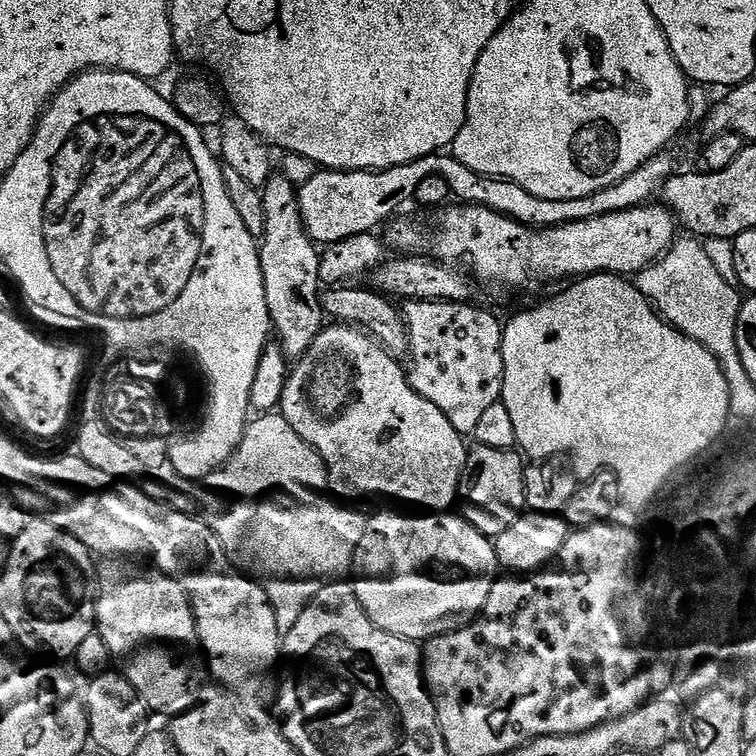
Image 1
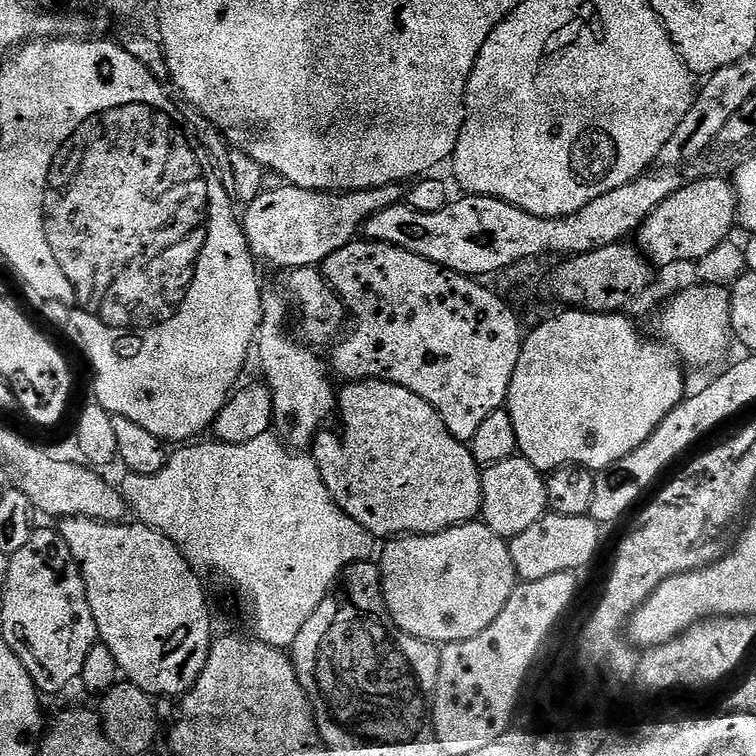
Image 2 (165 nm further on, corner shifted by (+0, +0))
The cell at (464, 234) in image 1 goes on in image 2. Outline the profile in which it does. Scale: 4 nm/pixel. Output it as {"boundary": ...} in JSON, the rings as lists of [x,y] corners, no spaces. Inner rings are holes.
{"boundary":[[[708,176],[705,180],[696,180],[685,183],[682,190],[670,194],[662,206],[654,210],[635,233],[634,240],[638,245],[645,260],[653,265],[668,268],[671,264],[688,264],[706,257],[715,247],[727,241],[733,234],[732,227],[735,229],[738,224],[738,205],[736,202],[736,192],[727,179],[719,180],[716,176]]]}

